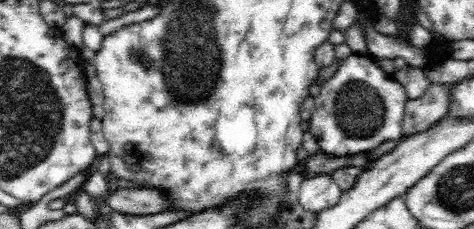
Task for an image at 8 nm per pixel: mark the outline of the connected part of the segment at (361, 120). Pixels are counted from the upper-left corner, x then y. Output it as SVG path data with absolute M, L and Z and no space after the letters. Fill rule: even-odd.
M350 55L350 57L346 57L344 61L340 62L340 65L338 66L337 71L330 77L328 80L325 81L323 84L320 92L318 95L315 95L314 98L314 107L311 111L311 116L307 119L309 123L309 132L316 138L316 141L318 141L318 145L320 146L320 149L322 152L326 152L329 154L334 155L352 155L355 153L360 153L363 151L373 150L379 145L382 145L385 141L399 141L402 134L402 125L403 125L403 115L405 114L405 107L406 102L408 99L406 99L405 96L405 89L398 83L393 75L390 73L382 72L380 68L374 66L372 64L372 61L376 57L371 57L370 55L360 55L358 57L357 55Z

